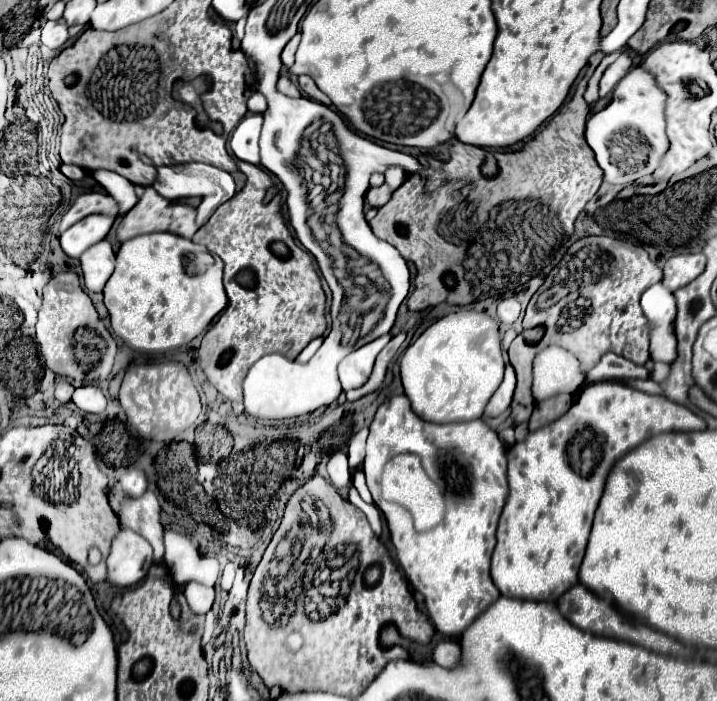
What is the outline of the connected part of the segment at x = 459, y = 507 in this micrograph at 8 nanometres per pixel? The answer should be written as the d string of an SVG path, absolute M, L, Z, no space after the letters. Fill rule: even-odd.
M394 395L378 407L376 417L370 425L364 473L366 473L366 485L372 493L374 505L386 517L398 561L400 561L410 585L414 587L414 591L420 591L426 599L426 609L428 609L430 621L442 635L458 639L468 629L468 625L480 613L484 613L494 603L494 599L500 597L500 591L496 589L496 585L490 579L490 557L492 557L492 551L496 545L494 533L496 533L498 517L504 507L504 499L508 495L506 449L504 449L502 441L482 419L472 419L472 421L462 421L462 423L444 423L444 425L428 423L412 411L406 395ZM398 453L418 453L422 457L422 465L424 465L428 477L436 485L440 485L440 489L444 491L446 517L432 531L418 533L414 529L410 513L406 509L402 509L400 505L390 505L390 501L386 501L382 497L382 473L384 473L386 461Z

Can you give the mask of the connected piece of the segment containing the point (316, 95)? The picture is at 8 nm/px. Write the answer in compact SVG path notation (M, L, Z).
M300 75L300 77L298 77L298 85L300 85L300 89L304 91L304 95L308 95L310 99L320 101L320 103L324 103L324 105L332 105L332 101L328 99L328 95L324 95L308 75Z

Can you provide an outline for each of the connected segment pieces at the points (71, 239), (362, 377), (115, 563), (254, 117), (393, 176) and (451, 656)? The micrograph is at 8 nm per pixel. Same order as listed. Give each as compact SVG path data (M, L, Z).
M102 215L84 217L82 221L78 221L76 225L72 225L60 235L64 253L74 259L80 257L88 247L96 245L108 235L112 223L114 223L114 217L102 217Z
M382 335L342 359L342 363L338 365L338 377L340 377L344 391L362 387L368 381L374 361L376 361L376 355L384 349L384 345L390 341L390 337L392 335Z
M120 527L112 541L110 555L106 557L106 565L110 583L118 587L136 585L152 565L152 547L142 535Z
M248 113L234 129L230 147L238 159L260 165L258 139L260 139L260 131L262 131L262 121L264 119L260 113Z
M390 167L390 169L384 173L384 177L386 177L386 183L388 183L392 189L398 189L398 187L404 183L404 171L398 169L398 167Z
M446 639L446 641L440 641L434 651L432 651L432 659L434 663L438 663L440 667L446 667L446 669L452 669L454 665L458 665L460 661L460 645L452 639Z

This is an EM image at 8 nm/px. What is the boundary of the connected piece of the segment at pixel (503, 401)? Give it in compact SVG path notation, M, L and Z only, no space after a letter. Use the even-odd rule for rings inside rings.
M508 363L508 365L506 365L506 373L504 373L504 381L502 381L502 385L496 389L496 393L492 395L492 399L488 401L484 415L486 415L486 417L496 417L496 415L500 415L502 411L506 411L506 409L510 407L510 403L512 403L514 387L516 387L516 373L514 373L514 367Z

